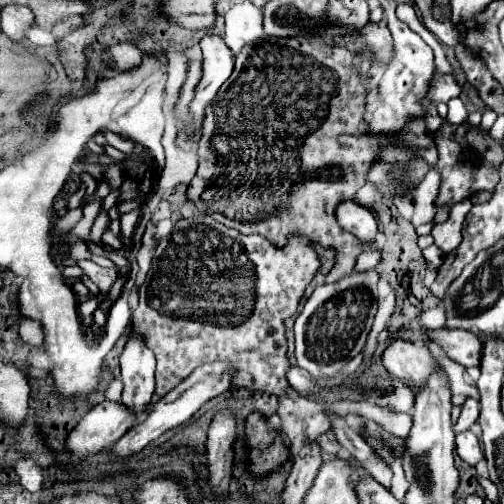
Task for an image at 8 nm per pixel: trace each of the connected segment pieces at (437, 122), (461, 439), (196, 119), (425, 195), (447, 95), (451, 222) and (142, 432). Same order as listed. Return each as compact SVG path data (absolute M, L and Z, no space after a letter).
M428 103L426 107L430 109L430 111L428 111L428 115L426 115L426 125L428 125L428 129L430 129L430 131L434 131L434 133L436 133L436 131L440 129L440 125L444 125L444 123L448 123L448 121L446 121L446 119L442 119L442 117L438 115L438 111L436 111L436 105L434 105L434 103Z
M464 431L456 435L456 453L462 461L466 461L468 465L476 465L480 459L484 459L484 451L476 439L476 435L472 431Z
M210 33L200 41L202 49L202 77L196 85L196 93L192 103L188 105L192 115L192 133L202 129L204 109L212 101L212 97L218 93L218 89L224 85L224 81L230 77L234 69L234 57L230 55L230 49L222 41L220 35Z
M434 169L434 171L428 171L424 181L412 191L412 195L414 195L412 225L414 227L424 225L424 223L434 223L438 187L440 187L440 173L436 173L436 169Z
M436 75L428 93L428 99L434 103L448 103L454 97L460 97L462 87L456 83L456 79L452 75Z
M464 199L460 203L454 203L452 207L452 213L450 213L450 219L444 221L444 223L438 223L434 229L432 229L432 237L434 237L434 245L438 249L442 249L444 253L450 253L454 251L458 245L460 245L460 229L462 229L462 223L464 223L464 217L466 213L470 211L472 207L472 199Z
M216 361L216 363L206 363L200 365L198 369L192 371L192 375L188 375L188 379L184 379L182 383L178 383L172 391L168 391L168 395L160 397L156 403L150 405L150 409L146 411L146 419L142 419L138 425L134 425L130 431L124 433L124 437L114 445L112 455L118 457L128 457L132 453L142 451L150 441L158 439L162 433L166 433L172 427L178 427L186 421L192 419L192 415L212 397L224 393L230 389L232 385L232 365L228 361Z

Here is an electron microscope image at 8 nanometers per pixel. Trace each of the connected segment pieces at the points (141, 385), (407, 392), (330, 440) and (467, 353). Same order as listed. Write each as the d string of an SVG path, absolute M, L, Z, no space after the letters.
M130 333L126 347L120 355L120 371L124 381L122 403L144 417L146 405L154 395L154 371L156 359L138 333Z
M396 379L396 385L394 385L394 397L386 397L386 399L376 399L376 403L380 407L386 407L388 411L392 413L404 413L404 411L410 411L412 405L414 405L414 395L412 395L412 389L406 387L404 383L400 383Z
M330 433L330 435L322 435L322 437L318 439L318 443L322 445L322 449L324 449L326 453L332 453L332 455L336 455L338 449L340 449L340 445L338 445L338 441L334 439L332 433Z
M426 329L432 343L436 343L452 361L464 367L478 367L482 355L482 341L464 329Z

